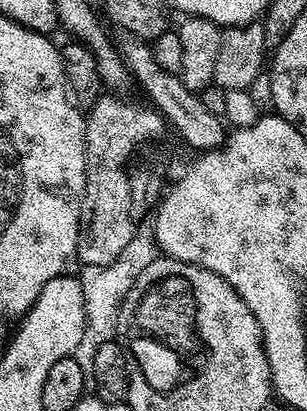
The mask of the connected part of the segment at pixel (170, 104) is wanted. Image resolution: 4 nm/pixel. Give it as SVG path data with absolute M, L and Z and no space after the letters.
M126 37L123 40L123 43L117 44L122 60L126 63L137 86L138 83L142 86L143 93L147 95L145 98L149 100L154 110L162 114L163 119L172 128L173 134L175 131L188 146L195 147L195 152L198 153L212 151L222 146L228 134L227 124L219 116L208 113L208 109L204 109L201 98L187 89L181 75L164 73L164 69L156 65L153 46L147 40L133 37Z

